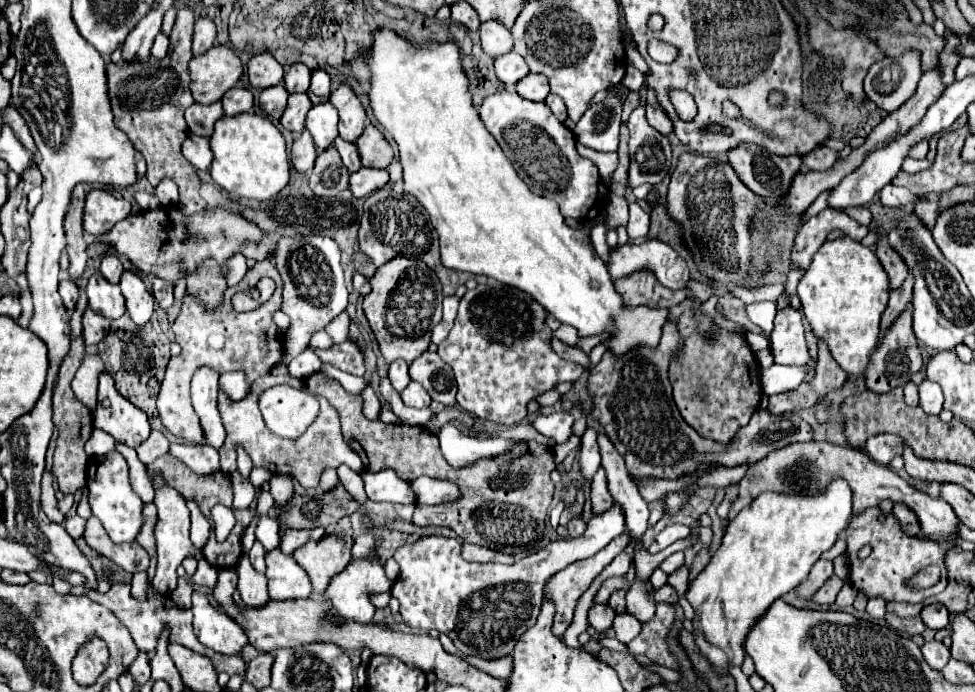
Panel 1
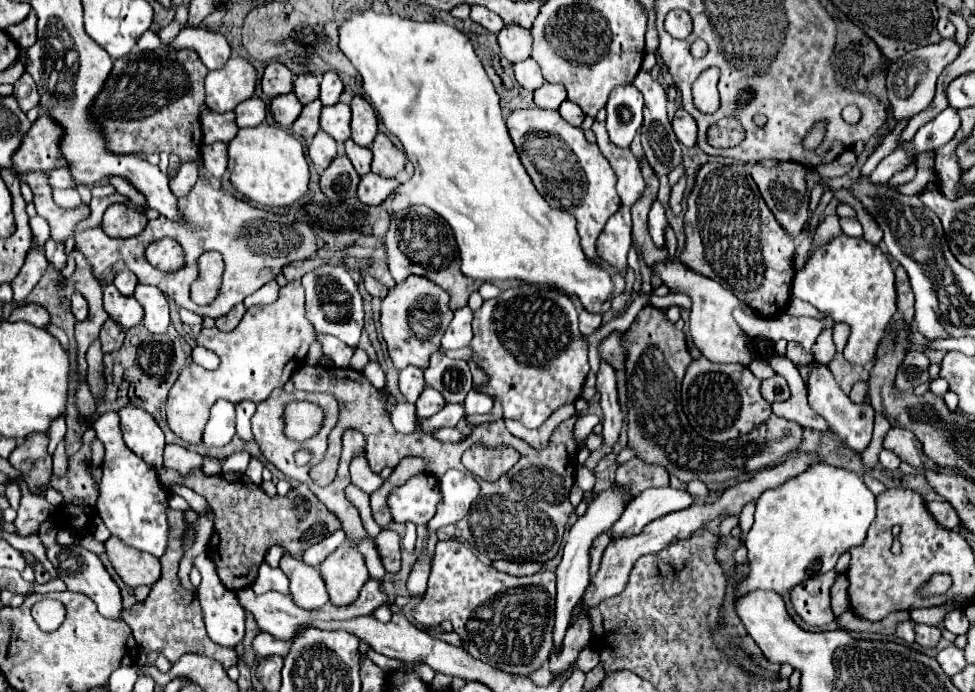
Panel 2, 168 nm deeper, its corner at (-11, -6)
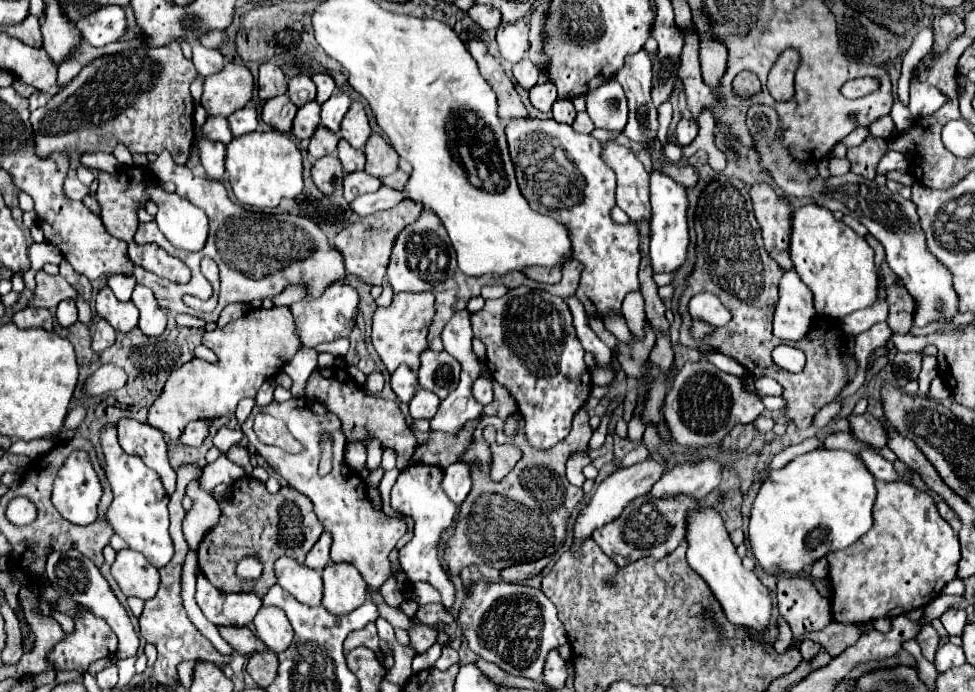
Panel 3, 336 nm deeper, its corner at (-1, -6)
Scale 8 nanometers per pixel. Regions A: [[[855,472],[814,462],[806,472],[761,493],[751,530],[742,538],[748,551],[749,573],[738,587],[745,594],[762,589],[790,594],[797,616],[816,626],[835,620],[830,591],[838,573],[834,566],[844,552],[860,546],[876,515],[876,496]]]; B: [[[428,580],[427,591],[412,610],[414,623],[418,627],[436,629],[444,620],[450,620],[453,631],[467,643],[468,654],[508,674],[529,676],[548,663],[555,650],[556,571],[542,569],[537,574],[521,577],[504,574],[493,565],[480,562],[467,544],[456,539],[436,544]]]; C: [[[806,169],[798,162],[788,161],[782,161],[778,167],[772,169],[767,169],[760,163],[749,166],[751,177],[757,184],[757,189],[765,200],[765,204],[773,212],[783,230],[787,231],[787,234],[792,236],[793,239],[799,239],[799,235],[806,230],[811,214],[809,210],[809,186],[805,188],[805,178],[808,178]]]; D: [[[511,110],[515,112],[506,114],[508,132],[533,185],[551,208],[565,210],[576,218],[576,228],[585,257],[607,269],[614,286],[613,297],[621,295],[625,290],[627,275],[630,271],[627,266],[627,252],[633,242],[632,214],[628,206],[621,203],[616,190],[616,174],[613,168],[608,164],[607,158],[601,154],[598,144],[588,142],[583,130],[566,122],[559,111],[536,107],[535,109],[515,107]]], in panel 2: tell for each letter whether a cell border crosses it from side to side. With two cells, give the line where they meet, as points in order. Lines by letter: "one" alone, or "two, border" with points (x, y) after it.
A: two, border (833, 569), (831, 568), (804, 579), (788, 592)
B: one
C: one
D: two, border (622, 205), (604, 225), (595, 242), (595, 248), (597, 254), (614, 269), (628, 269)

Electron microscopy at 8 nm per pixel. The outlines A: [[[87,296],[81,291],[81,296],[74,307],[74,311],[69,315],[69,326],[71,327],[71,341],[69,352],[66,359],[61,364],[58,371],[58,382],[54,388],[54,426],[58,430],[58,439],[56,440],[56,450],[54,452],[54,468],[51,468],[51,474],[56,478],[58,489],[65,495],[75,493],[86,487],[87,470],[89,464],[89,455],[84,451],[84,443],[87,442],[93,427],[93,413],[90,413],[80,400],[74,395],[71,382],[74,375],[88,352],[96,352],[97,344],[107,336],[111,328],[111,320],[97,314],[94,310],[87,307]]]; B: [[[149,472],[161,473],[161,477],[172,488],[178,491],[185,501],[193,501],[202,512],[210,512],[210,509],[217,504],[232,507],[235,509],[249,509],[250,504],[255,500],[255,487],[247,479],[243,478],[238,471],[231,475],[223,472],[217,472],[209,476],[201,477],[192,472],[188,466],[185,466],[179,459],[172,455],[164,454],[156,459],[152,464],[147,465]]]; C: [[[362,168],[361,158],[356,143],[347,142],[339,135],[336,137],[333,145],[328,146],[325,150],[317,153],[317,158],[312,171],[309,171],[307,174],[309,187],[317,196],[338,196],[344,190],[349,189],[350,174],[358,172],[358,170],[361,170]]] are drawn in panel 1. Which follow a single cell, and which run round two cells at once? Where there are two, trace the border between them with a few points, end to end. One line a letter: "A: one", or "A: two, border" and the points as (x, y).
A: two, border (87, 307), (81, 318), (81, 335), (84, 346), (88, 351)
B: two, border (231, 475), (232, 491), (231, 506)
C: two, border (334, 144), (340, 156), (340, 161), (351, 172)

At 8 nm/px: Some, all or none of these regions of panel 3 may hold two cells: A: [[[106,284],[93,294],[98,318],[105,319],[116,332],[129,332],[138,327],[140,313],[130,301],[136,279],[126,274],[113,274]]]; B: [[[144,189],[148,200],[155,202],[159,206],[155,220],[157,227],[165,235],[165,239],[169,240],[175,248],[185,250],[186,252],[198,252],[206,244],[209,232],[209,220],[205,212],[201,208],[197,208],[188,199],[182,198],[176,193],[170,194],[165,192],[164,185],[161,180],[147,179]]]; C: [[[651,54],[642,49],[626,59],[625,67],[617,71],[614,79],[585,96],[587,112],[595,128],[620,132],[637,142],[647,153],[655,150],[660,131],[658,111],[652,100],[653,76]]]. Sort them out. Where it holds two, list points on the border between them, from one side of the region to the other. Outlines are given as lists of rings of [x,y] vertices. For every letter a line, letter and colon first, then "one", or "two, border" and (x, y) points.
A: two, border (107, 284), (118, 299), (129, 301)
B: one
C: two, border (614, 79), (620, 83), (627, 100), (627, 121), (622, 133)

